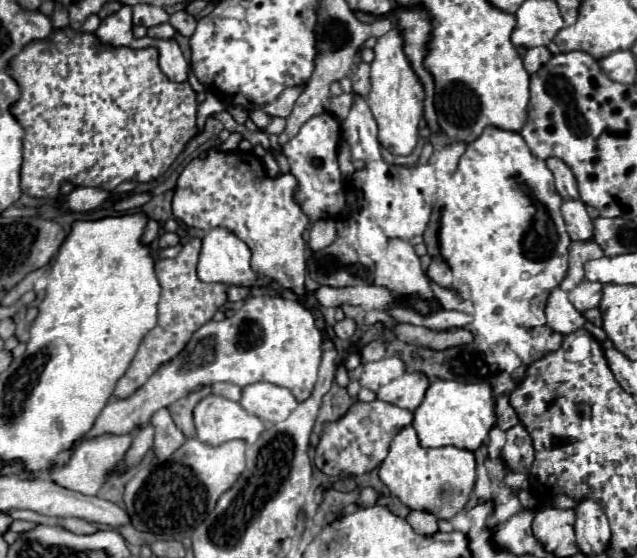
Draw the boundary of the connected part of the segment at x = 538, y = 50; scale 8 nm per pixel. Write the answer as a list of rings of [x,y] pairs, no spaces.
[[[532,47],[524,55],[524,67],[528,73],[536,73],[544,63],[548,63],[550,57],[552,53],[546,47]]]

